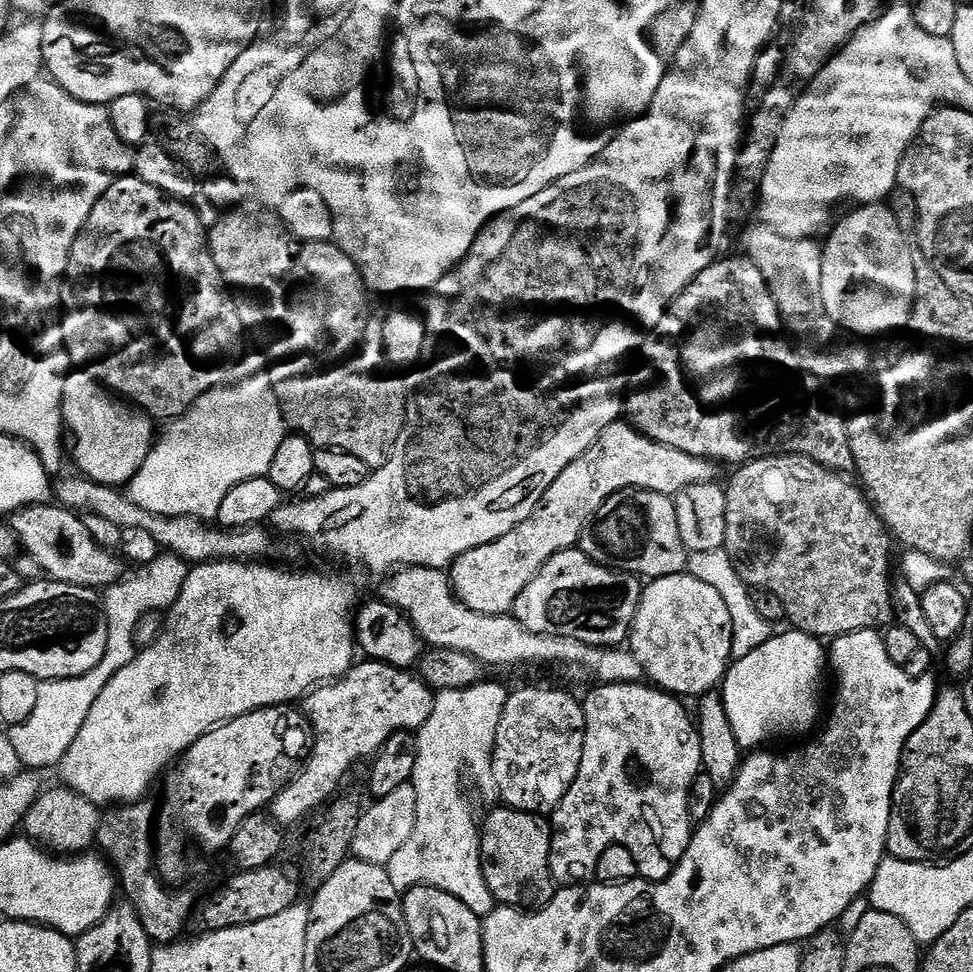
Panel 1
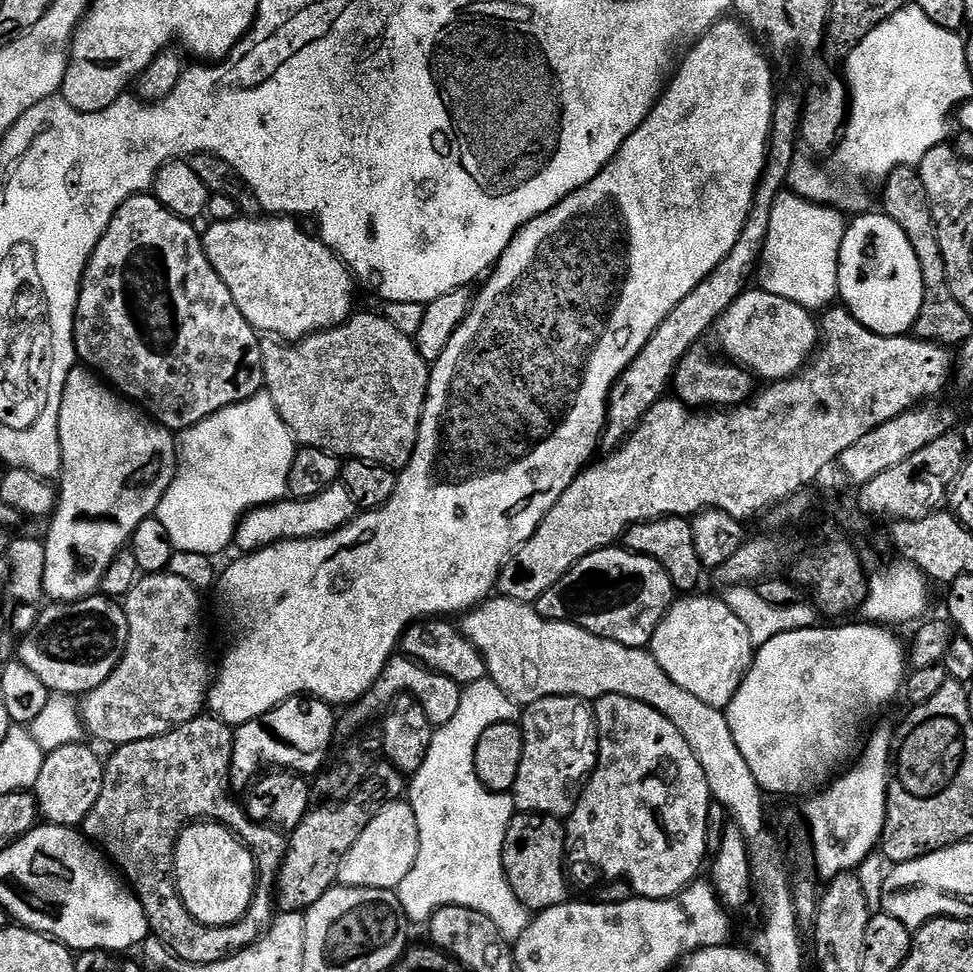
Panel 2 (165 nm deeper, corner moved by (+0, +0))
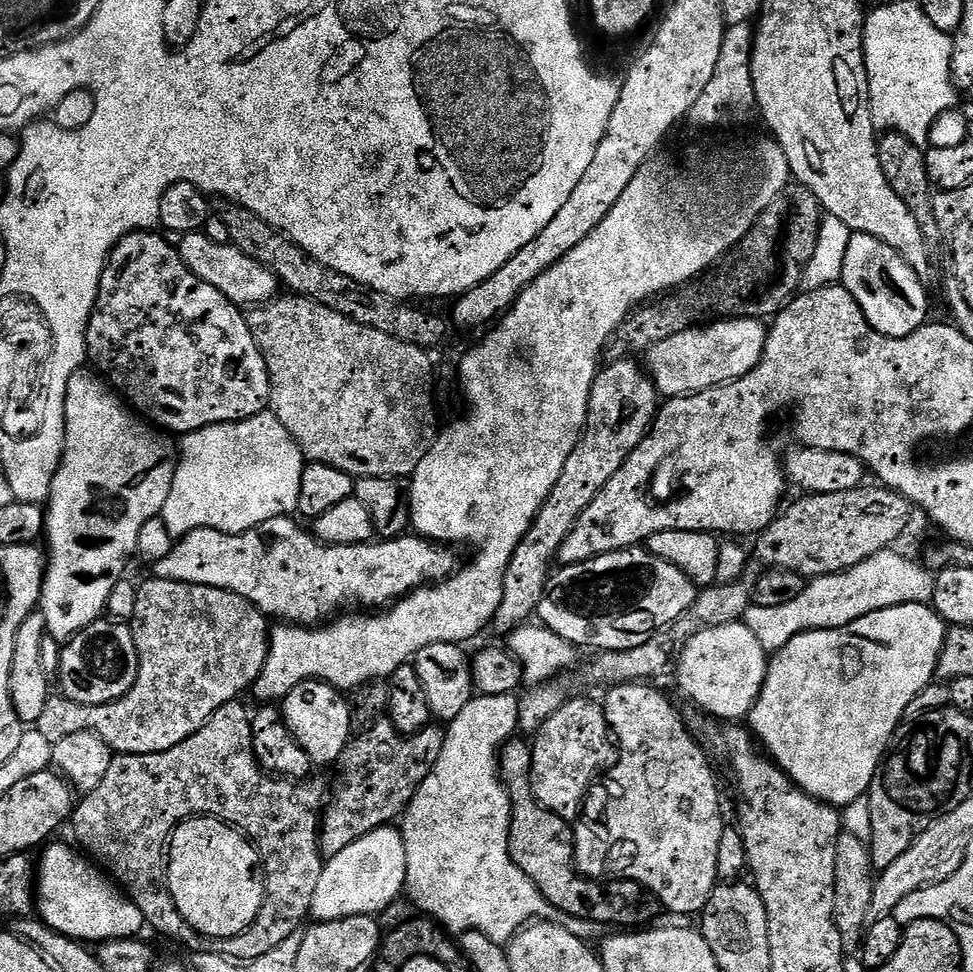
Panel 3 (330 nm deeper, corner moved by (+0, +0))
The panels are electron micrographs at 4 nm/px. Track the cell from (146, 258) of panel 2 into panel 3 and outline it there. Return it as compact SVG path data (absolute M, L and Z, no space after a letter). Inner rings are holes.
M156 230L131 232L129 236L123 236L114 246L111 254L108 255L108 265L104 267L104 273L100 279L98 298L88 323L88 360L94 365L95 371L141 417L147 418L153 425L159 426L169 433L197 432L206 426L237 424L239 420L254 418L259 412L265 411L269 407L272 387L266 370L266 362L254 342L254 334L250 334L250 326L245 313L218 290L214 290L214 286L202 282L202 278L195 276L186 266L186 262L182 262L179 247L173 241L171 244L170 241L163 240L163 238L168 239Z

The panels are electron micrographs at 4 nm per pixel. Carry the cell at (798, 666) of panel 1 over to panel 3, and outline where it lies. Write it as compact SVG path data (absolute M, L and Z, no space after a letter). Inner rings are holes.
M903 604L902 606L890 606L886 610L871 612L841 628L803 632L794 638L790 638L790 642L786 642L786 646L782 646L782 650L778 650L769 659L764 685L759 698L756 700L756 705L752 707L750 728L755 739L762 745L763 751L767 753L770 759L803 792L810 794L815 800L820 800L823 804L830 804L837 810L844 810L847 804L852 804L855 800L861 799L860 801L863 801L869 795L870 789L868 787L874 784L877 779L884 754L888 750L888 743L904 720L906 706L910 706L910 702L914 702L914 698L918 698L918 694L926 685L933 683L938 666L938 654L942 654L945 631L946 621L937 614L935 608L926 604Z

